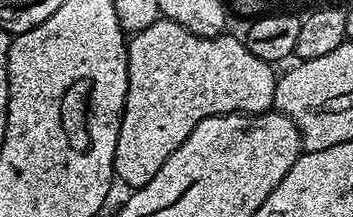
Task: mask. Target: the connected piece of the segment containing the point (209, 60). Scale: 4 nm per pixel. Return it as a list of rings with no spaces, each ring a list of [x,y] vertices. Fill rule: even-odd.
[[[160,19],[129,38],[126,50],[128,91],[114,156],[114,176],[119,182],[130,185],[131,190],[143,189],[148,179],[164,167],[176,147],[192,135],[196,123],[204,119],[226,113],[265,113],[273,106],[278,82],[275,66],[264,59],[256,59],[241,36],[230,36],[201,37],[180,27],[180,23]]]

